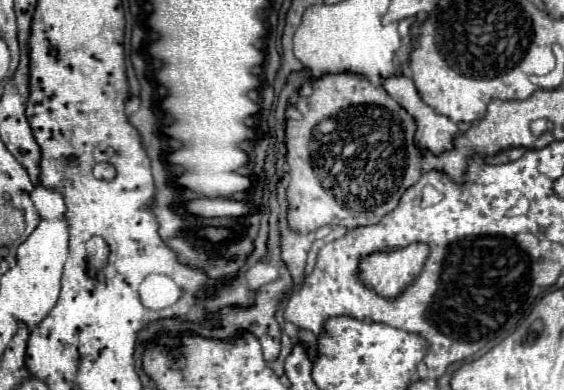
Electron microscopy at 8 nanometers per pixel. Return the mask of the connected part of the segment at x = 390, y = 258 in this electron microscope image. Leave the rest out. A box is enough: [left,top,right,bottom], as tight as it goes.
[361,243,429,297]

